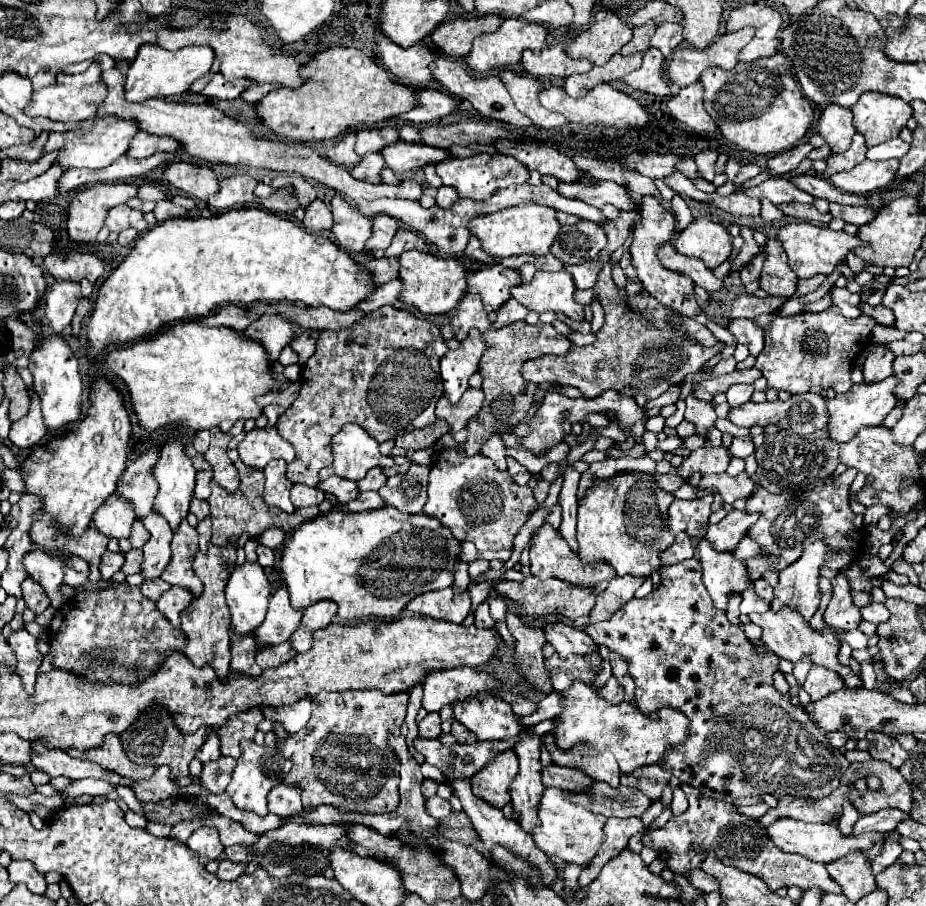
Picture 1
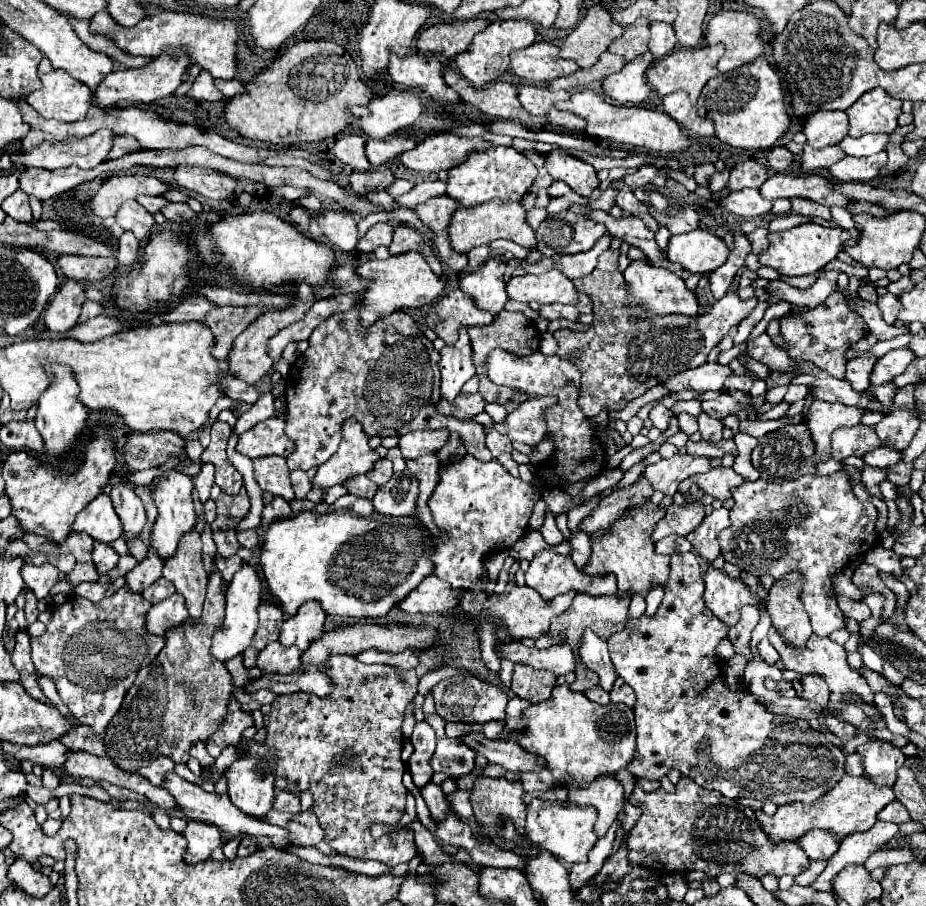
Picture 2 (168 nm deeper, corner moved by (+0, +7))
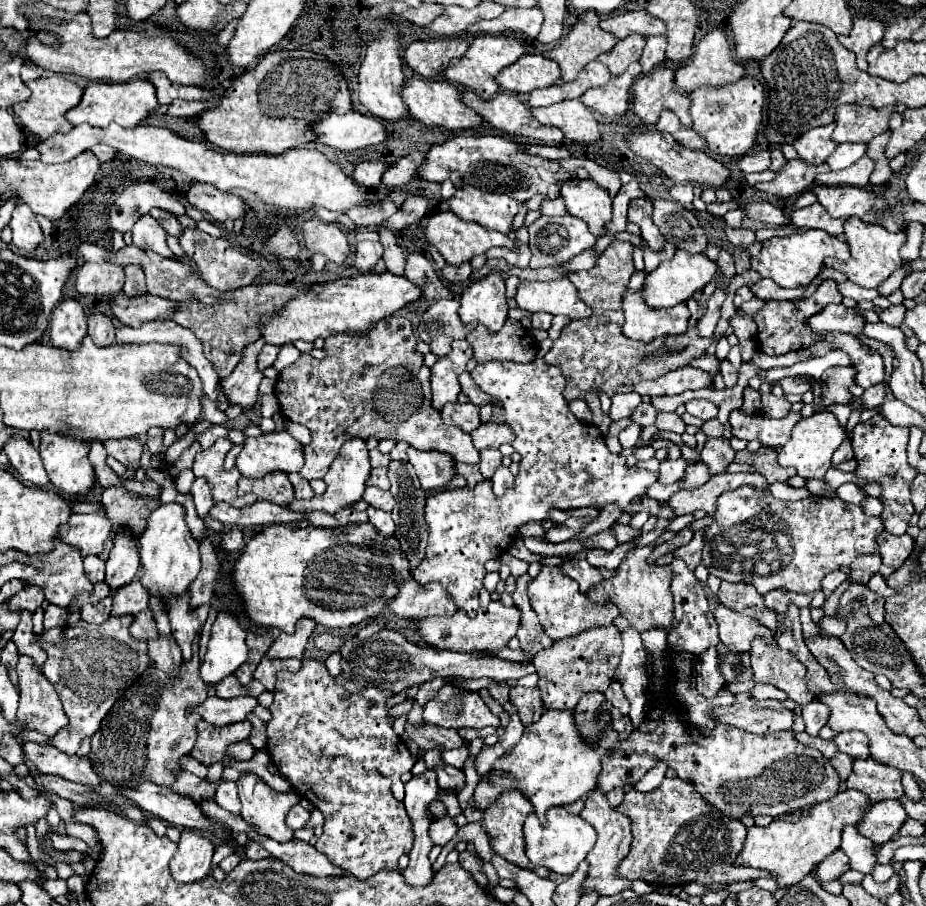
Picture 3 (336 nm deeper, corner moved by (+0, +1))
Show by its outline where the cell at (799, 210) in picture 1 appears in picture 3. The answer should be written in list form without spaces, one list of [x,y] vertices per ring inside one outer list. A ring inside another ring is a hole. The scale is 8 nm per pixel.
[[[814,203],[810,207],[804,207],[804,209],[796,209],[792,211],[792,221],[796,227],[802,227],[802,229],[822,229],[834,237],[842,235],[842,225],[844,225],[844,219],[834,219],[826,213],[826,209],[822,209],[820,203]]]

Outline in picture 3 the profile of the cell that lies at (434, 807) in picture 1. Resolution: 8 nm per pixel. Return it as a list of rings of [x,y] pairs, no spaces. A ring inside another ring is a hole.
[[[548,709],[538,723],[526,727],[520,743],[512,749],[510,755],[500,757],[492,771],[502,771],[502,779],[494,781],[482,777],[476,791],[474,801],[478,807],[492,805],[504,791],[520,791],[534,807],[534,813],[542,817],[546,809],[574,803],[576,799],[586,797],[596,787],[596,775],[600,773],[600,757],[610,753],[610,747],[618,743],[618,733],[612,725],[606,729],[604,737],[598,745],[586,745],[576,727],[574,727],[574,713],[568,711],[552,711]]]

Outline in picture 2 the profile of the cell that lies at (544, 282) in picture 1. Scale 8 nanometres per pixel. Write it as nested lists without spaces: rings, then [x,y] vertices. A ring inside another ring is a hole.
[[[550,269],[542,275],[512,277],[506,283],[508,297],[514,301],[538,301],[538,303],[564,303],[574,305],[580,313],[592,313],[592,301],[576,291],[574,283],[558,269]]]

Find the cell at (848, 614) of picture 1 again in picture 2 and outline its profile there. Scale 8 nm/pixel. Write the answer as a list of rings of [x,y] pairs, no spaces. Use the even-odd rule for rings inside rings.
[[[844,567],[842,571],[838,571],[838,575],[832,575],[832,589],[834,595],[846,595],[852,601],[860,601],[862,591],[852,583],[852,573],[852,567]]]

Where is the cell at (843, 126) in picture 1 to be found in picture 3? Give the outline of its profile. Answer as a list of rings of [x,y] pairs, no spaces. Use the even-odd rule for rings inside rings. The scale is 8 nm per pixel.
[[[834,123],[818,127],[818,129],[810,129],[802,137],[798,137],[792,143],[792,147],[796,149],[796,153],[802,161],[820,165],[836,149],[836,143],[832,141],[832,131],[834,131]]]

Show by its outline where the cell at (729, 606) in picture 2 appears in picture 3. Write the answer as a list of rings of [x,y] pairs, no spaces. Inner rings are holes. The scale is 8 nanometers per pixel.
[[[718,605],[714,611],[714,617],[718,621],[718,635],[720,641],[732,651],[732,653],[748,653],[750,643],[760,637],[766,641],[766,645],[772,645],[774,633],[760,625],[758,621],[752,621],[750,617],[740,617],[736,611]]]

